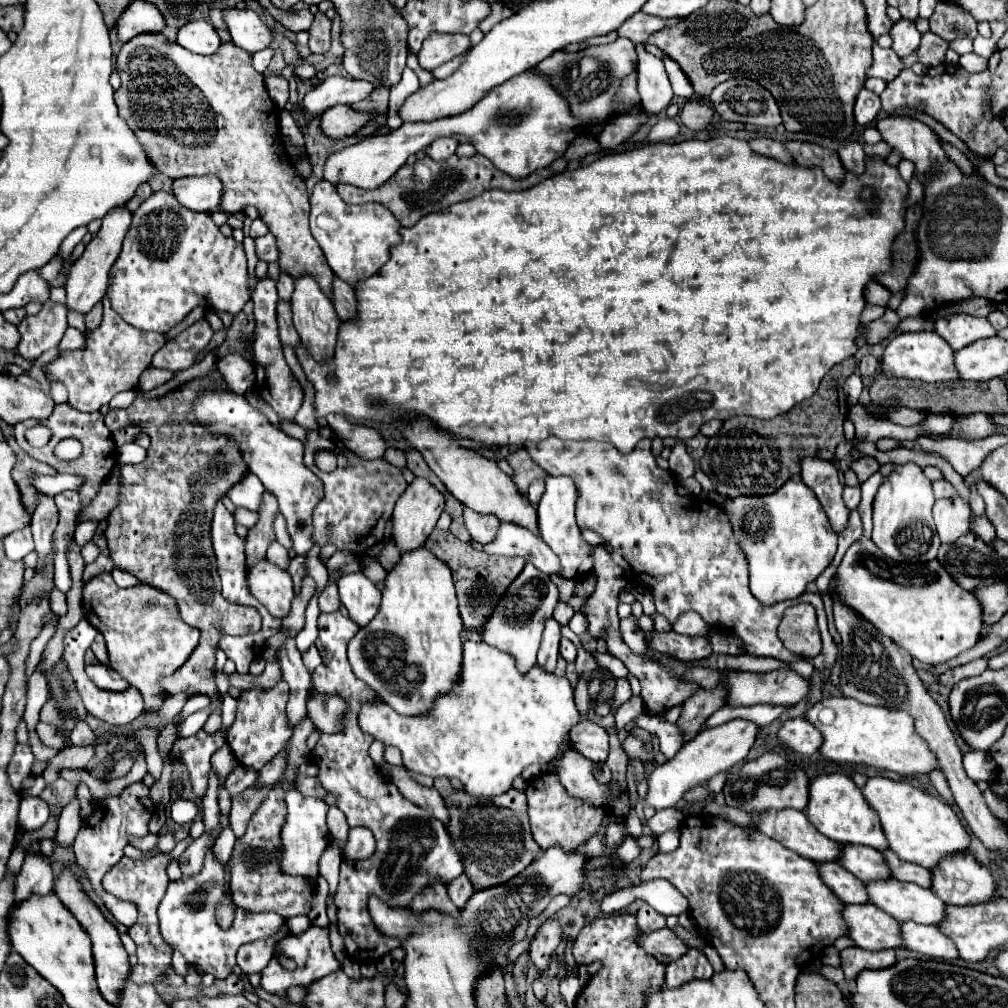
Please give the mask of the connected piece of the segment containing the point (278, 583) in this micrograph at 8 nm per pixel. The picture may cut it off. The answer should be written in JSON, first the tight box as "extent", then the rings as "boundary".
{"extent":[247,558,293,618],"boundary":[[[267,558],[259,560],[253,568],[247,570],[249,592],[277,618],[285,618],[293,600],[293,582],[291,576],[269,562]]]}

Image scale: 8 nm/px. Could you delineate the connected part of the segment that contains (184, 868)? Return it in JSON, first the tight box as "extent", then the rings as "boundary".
{"extent":[179,834,213,876],"boundary":[[[205,834],[205,836],[193,840],[193,842],[187,846],[187,850],[179,856],[179,866],[181,866],[181,872],[183,872],[185,876],[189,876],[189,874],[193,874],[193,872],[199,872],[201,860],[203,860],[203,856],[205,856],[205,848],[209,848],[211,842],[213,842],[213,838],[209,838],[209,834]]]}

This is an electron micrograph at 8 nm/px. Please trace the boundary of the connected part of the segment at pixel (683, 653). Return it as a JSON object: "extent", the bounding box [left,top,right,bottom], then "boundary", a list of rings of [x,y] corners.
{"extent":[649,632,713,662],"boundary":[[[651,632],[649,644],[653,648],[661,648],[661,652],[673,652],[675,656],[681,656],[685,662],[695,662],[701,658],[707,658],[713,650],[707,642],[707,636],[683,636],[675,632]]]}

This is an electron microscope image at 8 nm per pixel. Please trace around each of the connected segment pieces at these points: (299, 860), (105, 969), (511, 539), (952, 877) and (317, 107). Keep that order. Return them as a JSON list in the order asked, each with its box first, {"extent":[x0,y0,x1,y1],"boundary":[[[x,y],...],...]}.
[{"extent":[283,790,331,878],"boundary":[[[291,790],[285,796],[287,802],[287,822],[283,826],[283,868],[291,876],[307,876],[315,878],[319,874],[319,858],[331,842],[327,828],[327,810],[329,806],[321,798],[301,796],[299,790]]]},{"extent":[53,868,129,1004],"boundary":[[[61,868],[59,876],[55,880],[53,892],[71,910],[71,914],[77,918],[77,922],[81,924],[81,928],[89,934],[91,944],[93,944],[93,960],[95,960],[95,976],[97,976],[99,992],[105,996],[107,1002],[115,1004],[119,990],[121,990],[125,978],[129,976],[129,960],[127,960],[127,952],[125,952],[125,948],[121,944],[117,928],[103,916],[101,908],[85,894],[81,880],[75,876],[75,872],[71,868]]]},{"extent":[483,522,559,576],"boundary":[[[501,522],[497,528],[497,536],[487,542],[483,550],[487,554],[521,556],[549,576],[559,574],[559,560],[553,550],[549,550],[549,546],[537,534],[527,528],[521,528],[519,524]]]},{"extent":[931,852,995,904],"boundary":[[[969,852],[947,854],[935,868],[931,868],[931,874],[931,890],[945,904],[977,904],[995,894],[993,874]]]},{"extent":[303,76,373,116],"boundary":[[[329,76],[319,86],[311,88],[305,94],[303,112],[307,116],[319,116],[337,104],[353,104],[353,102],[367,98],[371,90],[373,90],[373,84],[369,84],[369,82],[341,78],[341,76]]]}]

